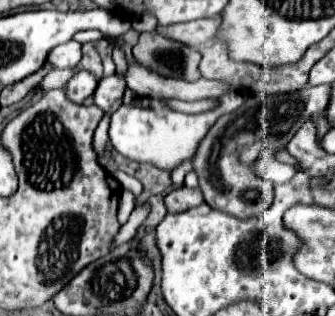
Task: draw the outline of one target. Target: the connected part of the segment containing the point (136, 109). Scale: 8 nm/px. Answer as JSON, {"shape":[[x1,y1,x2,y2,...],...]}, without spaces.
{"shape":[[228,92,228,94,220,96,220,106,216,110,202,112,202,114,184,114,184,112,170,110,166,106,166,102,162,102,162,100,140,98,140,100,134,100,132,104,122,104,112,114,108,136,110,136,112,146,122,156,126,156,130,160,138,160,142,164,152,164,160,170,170,172,170,170,178,168,184,160,194,156,198,142,210,130,210,126,218,120,218,116,222,116,226,112,234,112,238,106,242,106,244,100,246,100,244,94]]}

